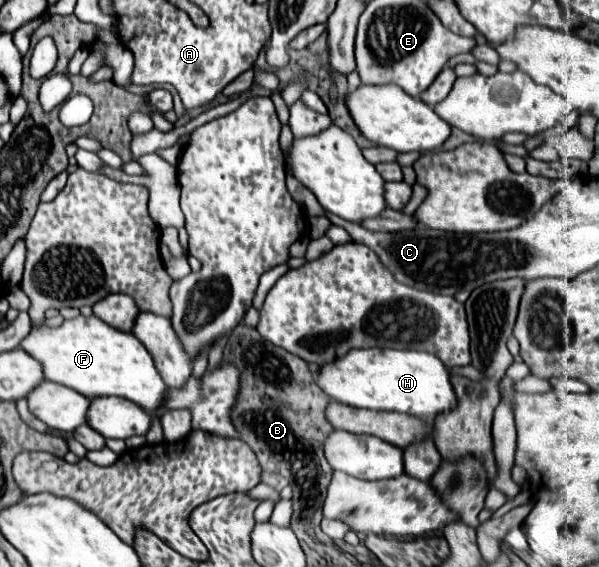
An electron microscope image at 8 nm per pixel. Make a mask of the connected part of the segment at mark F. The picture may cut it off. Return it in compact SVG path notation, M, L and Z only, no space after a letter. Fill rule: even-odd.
M77 316L73 320L65 320L57 328L49 328L49 326L33 328L31 336L27 336L27 340L23 340L21 348L43 364L47 380L59 382L63 386L71 386L73 390L77 390L79 394L83 394L91 400L101 398L101 396L121 396L121 398L127 398L127 400L139 404L143 410L153 412L163 406L165 394L169 390L167 384L163 382L163 378L159 376L149 350L137 340L137 336L131 332L121 332L95 316L89 316L89 318Z

